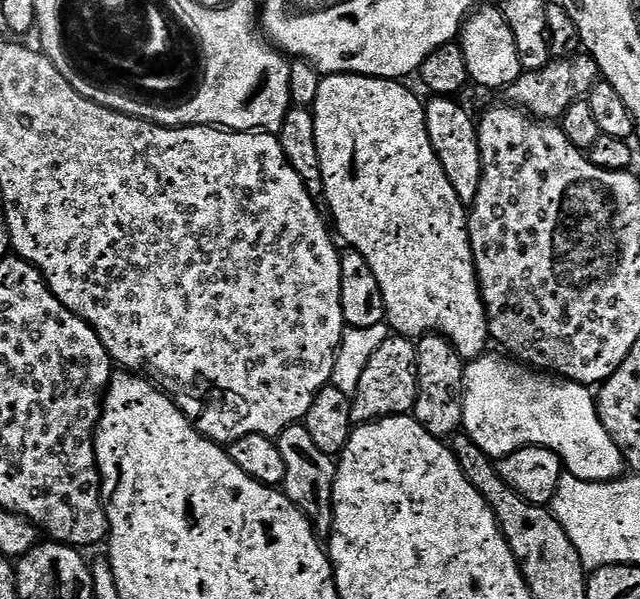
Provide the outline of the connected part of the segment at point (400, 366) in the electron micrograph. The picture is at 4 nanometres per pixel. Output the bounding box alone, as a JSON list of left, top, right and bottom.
[351,334,417,425]

